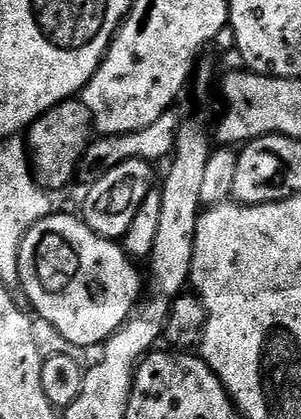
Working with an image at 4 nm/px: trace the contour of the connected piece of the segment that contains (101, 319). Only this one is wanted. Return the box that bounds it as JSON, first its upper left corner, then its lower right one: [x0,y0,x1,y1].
[20,211,142,347]

